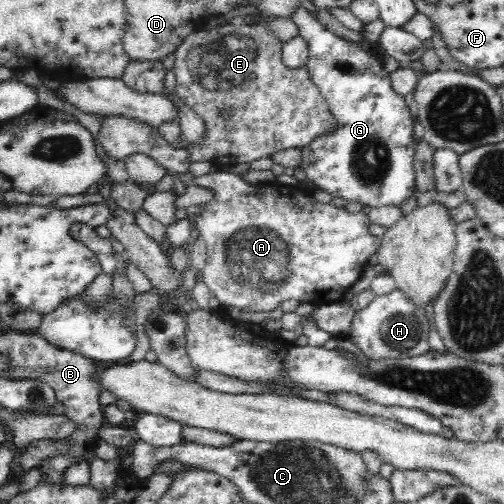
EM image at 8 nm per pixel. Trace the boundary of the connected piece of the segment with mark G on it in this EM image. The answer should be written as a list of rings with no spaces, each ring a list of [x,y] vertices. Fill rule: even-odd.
[[[300,4],[290,14],[291,20],[298,26],[299,35],[308,43],[309,57],[305,66],[310,73],[312,83],[320,89],[327,101],[330,113],[334,116],[337,126],[334,131],[317,137],[314,141],[301,148],[302,169],[315,188],[325,190],[334,199],[334,203],[345,205],[348,202],[359,202],[363,208],[367,206],[401,207],[414,193],[416,154],[413,128],[415,121],[411,118],[405,100],[392,89],[389,75],[382,70],[383,61],[372,51],[362,49],[328,31],[317,17]]]

